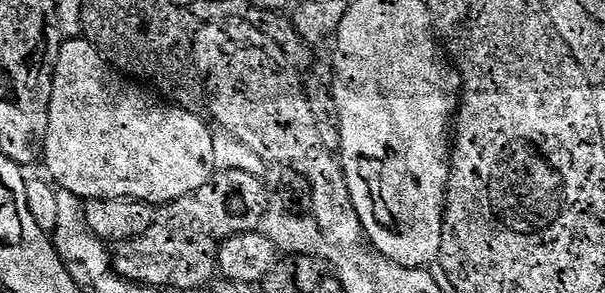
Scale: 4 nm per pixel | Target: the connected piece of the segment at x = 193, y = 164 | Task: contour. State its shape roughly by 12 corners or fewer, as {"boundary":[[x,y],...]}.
{"boundary":[[59,48],[42,160],[156,207],[217,171],[212,126]]}

